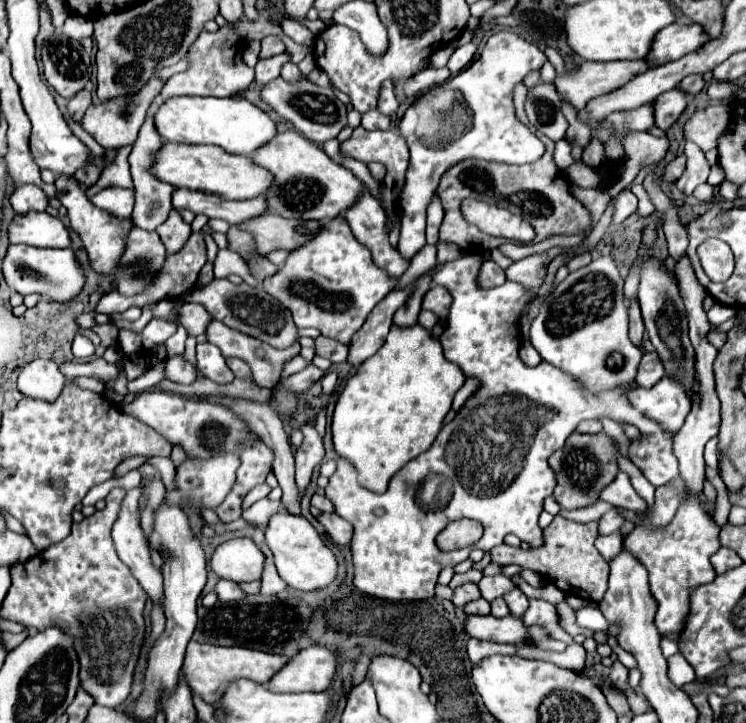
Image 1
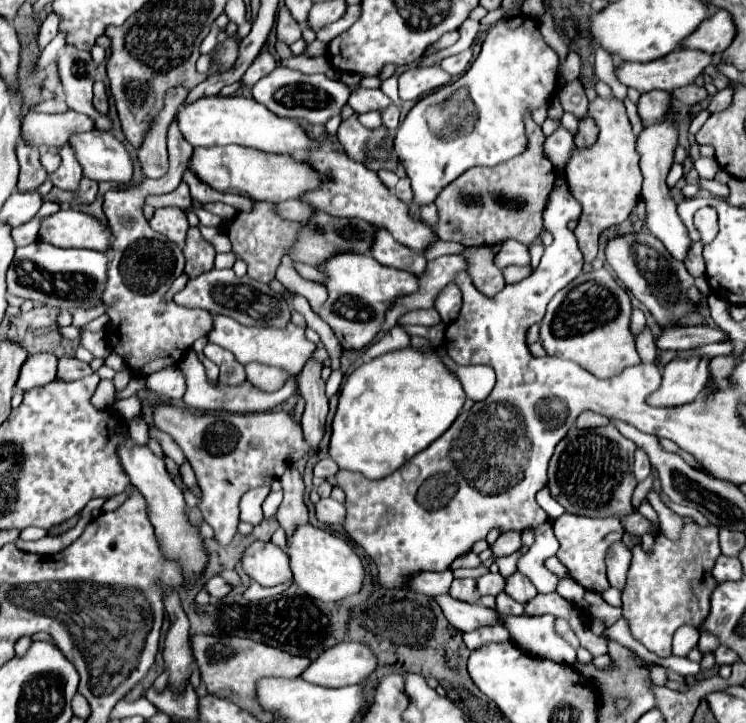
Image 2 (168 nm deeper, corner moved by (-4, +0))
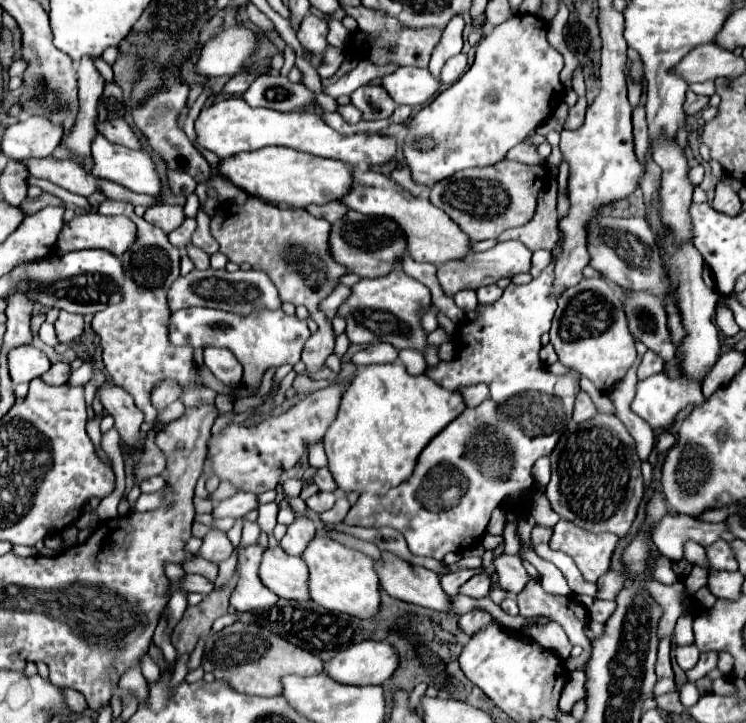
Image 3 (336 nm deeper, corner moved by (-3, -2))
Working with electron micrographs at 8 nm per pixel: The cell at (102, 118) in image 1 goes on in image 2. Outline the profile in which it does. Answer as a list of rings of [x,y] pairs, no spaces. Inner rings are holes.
[[[67,109],[65,113],[35,113],[29,111],[21,119],[21,137],[27,145],[47,151],[59,151],[71,133],[91,131],[91,119],[87,115]]]

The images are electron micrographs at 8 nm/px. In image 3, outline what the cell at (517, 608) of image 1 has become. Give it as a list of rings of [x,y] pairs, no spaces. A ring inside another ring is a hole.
[[[500,555],[494,559],[494,567],[500,575],[500,587],[512,597],[516,597],[530,581],[530,575],[526,573],[518,555]]]

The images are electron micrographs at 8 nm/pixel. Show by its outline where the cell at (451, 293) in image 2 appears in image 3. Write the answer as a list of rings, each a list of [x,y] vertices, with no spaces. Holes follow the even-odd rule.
[[[472,289],[458,291],[458,293],[454,295],[454,303],[456,303],[460,309],[464,309],[466,313],[468,313],[468,311],[474,311],[476,305],[478,305],[478,301],[476,301],[476,293],[474,293]]]

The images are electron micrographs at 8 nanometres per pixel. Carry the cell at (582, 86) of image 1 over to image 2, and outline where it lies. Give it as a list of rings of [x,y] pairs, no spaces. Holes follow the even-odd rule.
[[[683,47],[683,49],[677,49],[677,51],[669,53],[667,57],[655,59],[651,63],[623,63],[621,67],[615,69],[615,75],[619,77],[621,83],[625,83],[627,87],[635,87],[641,93],[647,93],[647,91],[653,91],[653,89],[661,89],[661,91],[671,93],[677,87],[685,87],[685,85],[693,83],[703,73],[703,69],[707,65],[711,65],[711,55],[709,53]]]

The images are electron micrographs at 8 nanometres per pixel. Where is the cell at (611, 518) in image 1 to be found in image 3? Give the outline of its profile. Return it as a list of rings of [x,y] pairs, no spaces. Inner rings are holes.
[[[666,515],[660,523],[654,525],[650,537],[656,549],[672,561],[682,559],[682,543],[694,539],[700,545],[708,547],[720,539],[720,533],[726,531],[722,523],[702,523],[686,515]]]

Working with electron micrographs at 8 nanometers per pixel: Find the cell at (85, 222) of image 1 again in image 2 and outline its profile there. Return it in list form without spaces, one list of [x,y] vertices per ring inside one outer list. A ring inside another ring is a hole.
[[[67,143],[61,147],[59,155],[63,161],[61,161],[61,167],[51,175],[51,183],[59,189],[75,191],[81,181],[81,165],[75,157],[75,149],[71,149],[71,143]]]

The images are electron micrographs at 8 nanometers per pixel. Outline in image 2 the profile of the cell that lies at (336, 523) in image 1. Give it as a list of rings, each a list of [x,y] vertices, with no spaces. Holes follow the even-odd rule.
[[[331,497],[319,499],[319,503],[315,503],[315,513],[317,513],[317,519],[325,525],[341,525],[345,517],[345,505],[337,503]]]

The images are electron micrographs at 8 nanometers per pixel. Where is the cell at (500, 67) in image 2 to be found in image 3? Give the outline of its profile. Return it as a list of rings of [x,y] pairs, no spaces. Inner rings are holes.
[[[516,13],[512,19],[504,21],[502,25],[496,25],[496,27],[494,27],[488,35],[484,35],[482,41],[478,43],[474,65],[472,65],[452,87],[448,87],[446,91],[442,91],[430,105],[422,107],[422,109],[410,119],[410,123],[408,123],[408,135],[406,135],[406,139],[402,141],[402,155],[404,155],[406,167],[408,167],[410,173],[412,173],[412,181],[414,181],[414,183],[420,183],[420,185],[428,185],[428,187],[430,187],[430,185],[434,185],[434,183],[438,183],[438,181],[442,181],[442,179],[448,179],[450,175],[454,175],[454,173],[458,173],[458,171],[464,171],[464,169],[470,169],[470,167],[488,167],[488,165],[494,165],[494,163],[506,159],[506,153],[508,153],[512,147],[516,147],[518,143],[522,143],[542,121],[546,121],[546,119],[550,117],[550,113],[552,113],[552,111],[560,105],[560,101],[562,101],[564,87],[562,87],[558,75],[560,75],[564,63],[562,63],[562,55],[548,43],[546,31],[548,31],[548,23],[546,23],[544,19],[540,19],[538,15],[528,15],[528,13]],[[420,139],[432,139],[434,145],[432,145],[430,149],[418,149],[418,141],[420,141]]]

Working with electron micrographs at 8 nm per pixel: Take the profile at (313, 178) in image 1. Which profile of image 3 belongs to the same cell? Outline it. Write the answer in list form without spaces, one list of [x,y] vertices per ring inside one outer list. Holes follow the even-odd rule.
[[[354,167],[352,177],[354,177],[354,183],[352,183],[354,187],[350,189],[348,195],[340,199],[340,203],[362,215],[374,215],[374,217],[382,215],[392,219],[402,229],[406,237],[406,249],[412,259],[432,263],[432,265],[442,265],[452,259],[462,259],[464,255],[470,253],[470,241],[460,231],[460,227],[456,227],[442,209],[428,203],[428,199],[410,195],[408,191],[400,189],[390,177],[382,173],[360,171],[358,167]]]

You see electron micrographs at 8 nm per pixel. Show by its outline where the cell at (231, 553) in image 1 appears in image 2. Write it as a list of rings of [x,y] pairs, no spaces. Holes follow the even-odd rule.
[[[255,541],[243,555],[245,573],[263,587],[273,587],[293,581],[289,557],[277,545]]]

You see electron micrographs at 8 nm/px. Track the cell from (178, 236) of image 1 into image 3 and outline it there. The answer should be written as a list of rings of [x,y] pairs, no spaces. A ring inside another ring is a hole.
[[[156,205],[156,207],[148,207],[144,213],[144,219],[156,227],[160,227],[164,233],[174,231],[176,227],[180,227],[184,223],[184,213],[180,205]]]

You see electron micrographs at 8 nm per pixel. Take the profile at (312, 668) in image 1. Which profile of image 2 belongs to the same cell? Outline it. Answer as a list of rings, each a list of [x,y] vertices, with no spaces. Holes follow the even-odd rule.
[[[343,641],[321,653],[301,677],[321,687],[347,687],[363,683],[375,669],[377,661],[367,645]]]

